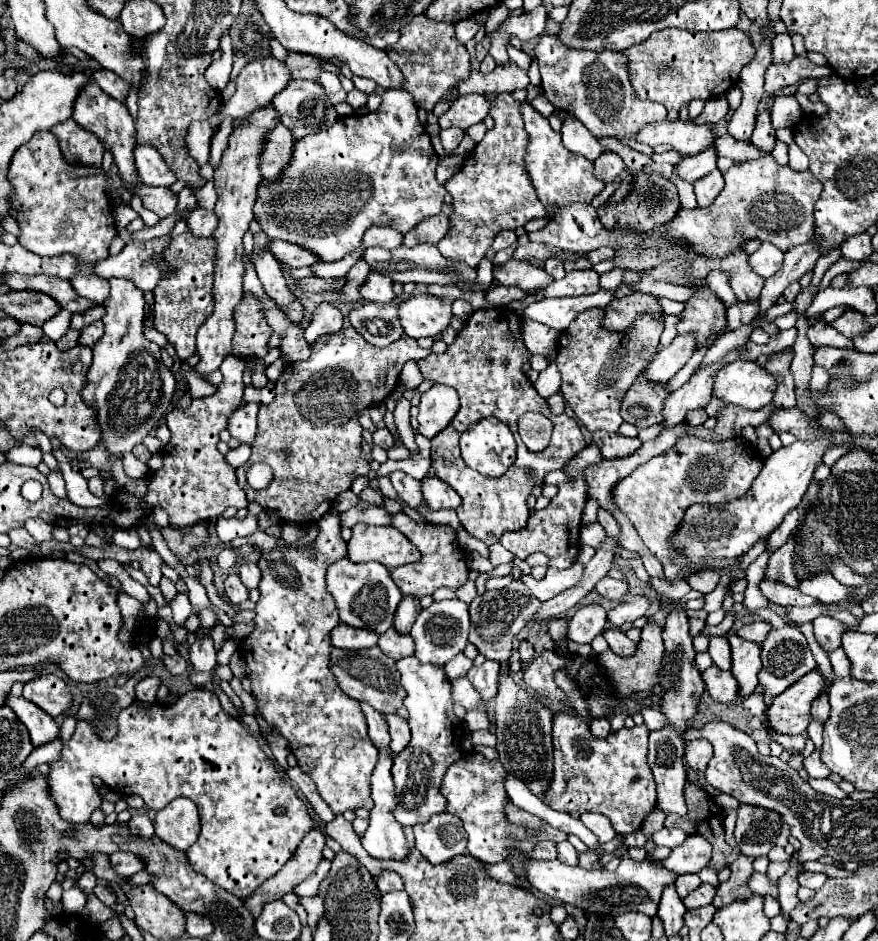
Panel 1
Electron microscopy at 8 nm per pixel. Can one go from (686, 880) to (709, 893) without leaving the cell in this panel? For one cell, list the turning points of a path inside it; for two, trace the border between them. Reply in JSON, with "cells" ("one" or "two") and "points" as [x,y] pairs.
{"cells":"two","points":[[683,901],[687,896],[689,896],[689,894],[691,894],[691,892],[693,892],[693,890],[699,888],[699,886],[701,886],[702,883]]}

